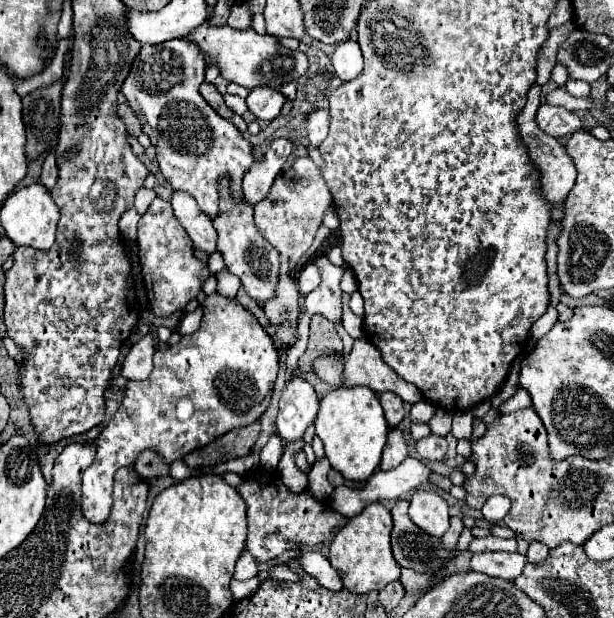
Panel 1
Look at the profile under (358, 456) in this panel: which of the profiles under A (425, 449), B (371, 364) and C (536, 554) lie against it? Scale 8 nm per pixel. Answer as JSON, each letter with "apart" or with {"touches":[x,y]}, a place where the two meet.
{"A":"apart","B":{"touches":[362,385]},"C":"apart"}

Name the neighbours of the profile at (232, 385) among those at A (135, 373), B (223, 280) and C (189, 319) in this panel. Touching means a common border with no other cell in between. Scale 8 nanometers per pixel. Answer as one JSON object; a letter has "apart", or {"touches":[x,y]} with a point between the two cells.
{"A":{"touches":[150,371]},"B":{"touches":[224,295]},"C":{"touches":[200,322]}}

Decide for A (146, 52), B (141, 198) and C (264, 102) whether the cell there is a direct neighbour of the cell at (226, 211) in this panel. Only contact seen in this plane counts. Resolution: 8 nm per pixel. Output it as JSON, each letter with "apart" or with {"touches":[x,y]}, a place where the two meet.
{"A":{"touches":[229,189]},"B":"apart","C":"apart"}

